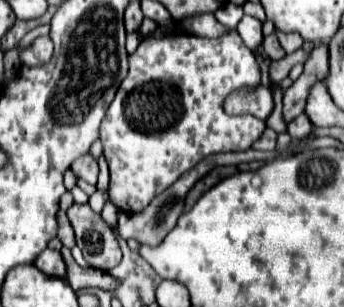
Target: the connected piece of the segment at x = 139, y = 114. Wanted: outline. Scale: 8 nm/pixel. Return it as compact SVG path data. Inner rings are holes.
M237 31L221 39L197 35L177 35L169 39L145 37L137 51L129 55L129 75L123 79L99 129L103 155L111 173L109 201L119 211L139 213L155 195L163 193L163 189L173 185L185 171L193 169L207 155L221 151L247 151L265 131L265 121L251 115L227 115L223 111L223 101L231 91L245 85L259 85L259 81L261 75L255 55L245 47Z

